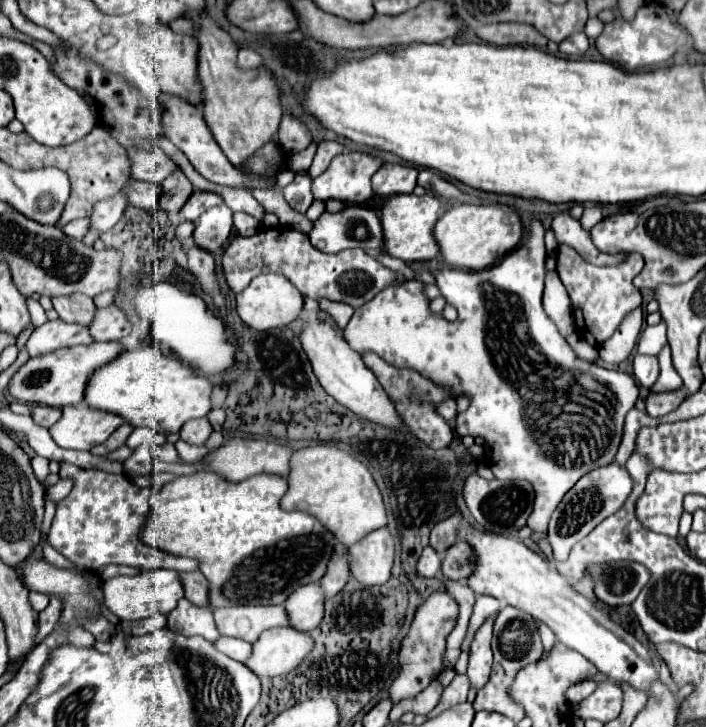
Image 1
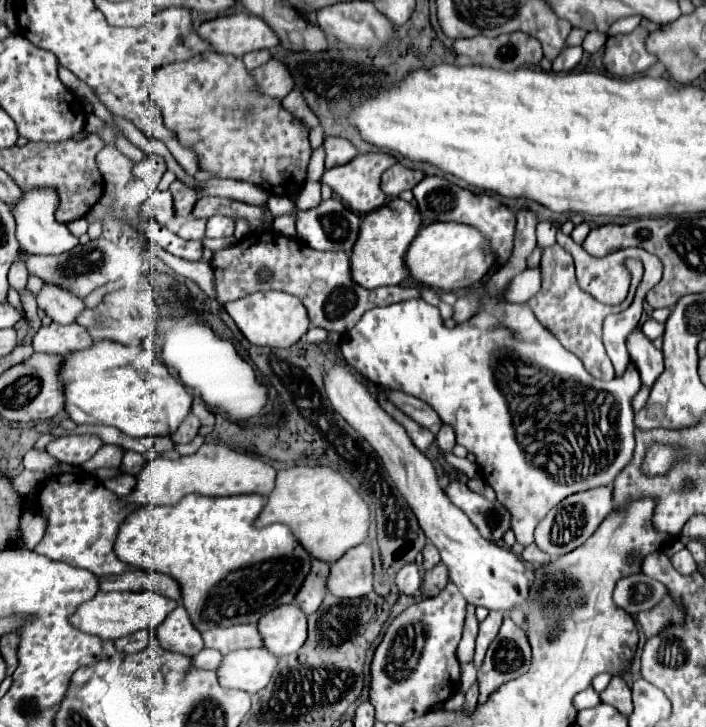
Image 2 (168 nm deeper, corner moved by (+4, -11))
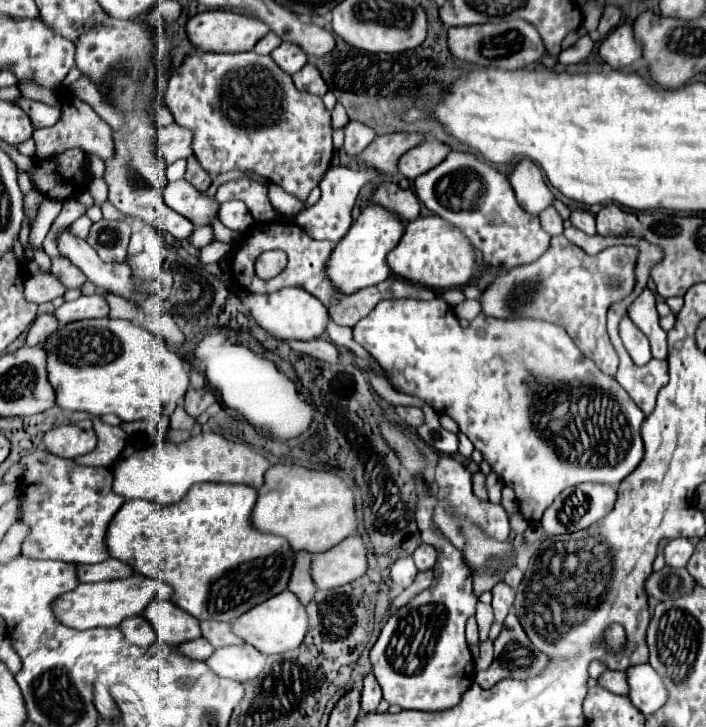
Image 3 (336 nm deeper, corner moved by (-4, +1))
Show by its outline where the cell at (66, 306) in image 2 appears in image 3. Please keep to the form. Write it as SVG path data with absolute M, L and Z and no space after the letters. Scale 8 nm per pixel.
M58 256L52 260L52 274L66 286L66 288L80 288L86 280L82 270L74 266L66 256Z

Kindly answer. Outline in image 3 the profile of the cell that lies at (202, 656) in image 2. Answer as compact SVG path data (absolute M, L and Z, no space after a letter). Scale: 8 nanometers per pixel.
M196 638L196 640L190 640L190 642L184 642L180 646L176 646L178 652L186 658L192 658L192 660L206 660L214 648L208 644L208 640L204 638Z

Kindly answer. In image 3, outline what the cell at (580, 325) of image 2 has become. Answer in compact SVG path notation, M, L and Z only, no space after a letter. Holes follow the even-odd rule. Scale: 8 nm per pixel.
M554 236L550 240L548 250L538 260L534 260L532 264L524 264L520 268L512 268L506 274L500 274L490 286L484 288L484 292L480 296L482 312L484 312L484 316L504 318L504 320L524 316L524 318L546 320L546 322L558 324L570 334L570 338L574 340L574 344L580 348L580 352L586 358L590 358L604 374L614 376L616 368L618 368L618 354L606 332L606 312L612 302L622 300L622 296L628 296L628 292L632 290L634 262L636 262L636 248L632 248L632 246L612 246L612 248L598 252L596 256L588 256L582 248L570 244L564 236ZM612 278L616 278L620 282L620 288L610 288Z

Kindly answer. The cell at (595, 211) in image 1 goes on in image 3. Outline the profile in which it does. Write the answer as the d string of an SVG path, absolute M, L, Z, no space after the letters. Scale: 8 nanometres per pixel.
M575 210L571 213L570 222L574 227L592 236L596 234L595 215L585 210Z

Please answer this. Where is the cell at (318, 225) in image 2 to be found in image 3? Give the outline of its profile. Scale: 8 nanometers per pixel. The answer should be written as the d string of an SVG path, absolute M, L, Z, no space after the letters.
M268 184L268 198L270 198L270 204L272 208L282 214L282 216L292 216L292 214L298 214L302 208L304 208L304 202L302 200L296 200L296 196L290 196L286 194L280 186L276 184Z

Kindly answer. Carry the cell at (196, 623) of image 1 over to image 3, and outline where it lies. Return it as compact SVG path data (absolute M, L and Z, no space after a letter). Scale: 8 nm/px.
M152 600L142 616L152 624L160 642L178 646L182 642L200 638L200 624L194 616L174 606L170 600Z

